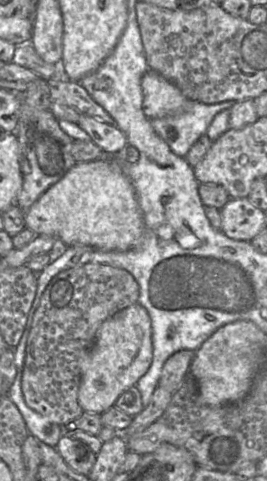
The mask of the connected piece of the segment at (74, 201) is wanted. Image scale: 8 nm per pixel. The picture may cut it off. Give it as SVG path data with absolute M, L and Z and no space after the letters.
M105 155L84 163L76 163L65 176L51 186L32 206L24 211L25 227L37 236L48 235L69 246L87 246L103 251L126 251L137 246L146 231L143 213L131 180L119 160Z

